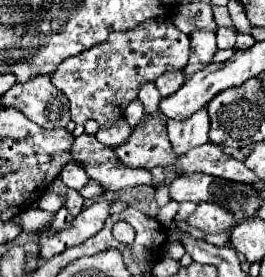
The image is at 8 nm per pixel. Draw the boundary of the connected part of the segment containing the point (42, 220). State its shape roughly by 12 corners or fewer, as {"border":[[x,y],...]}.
{"border":[[37,207],[23,211],[21,233],[35,233],[53,221],[53,213]]}

